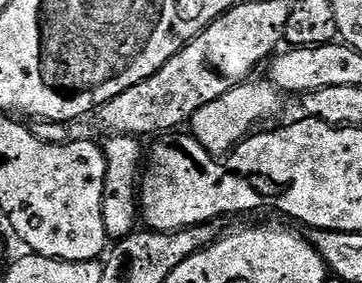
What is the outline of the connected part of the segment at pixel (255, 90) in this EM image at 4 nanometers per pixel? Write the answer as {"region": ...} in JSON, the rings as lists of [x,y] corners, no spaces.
{"region":[[[247,80],[227,89],[224,96],[212,100],[212,104],[200,108],[189,118],[188,126],[194,129],[191,130],[192,137],[206,149],[207,154],[222,156],[233,150],[251,133],[251,129],[246,126],[246,118],[253,118],[257,124],[262,124],[265,118],[270,118],[277,112],[279,91],[269,81],[254,81]]]}

